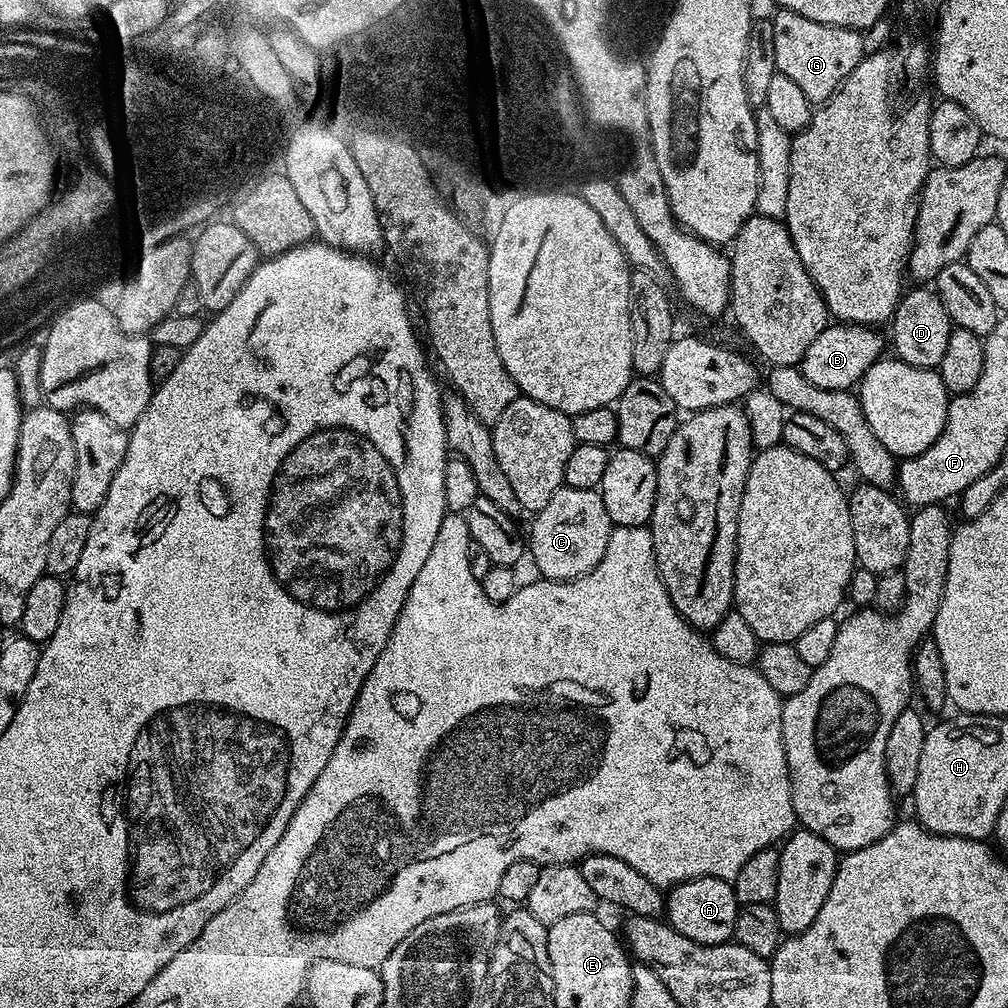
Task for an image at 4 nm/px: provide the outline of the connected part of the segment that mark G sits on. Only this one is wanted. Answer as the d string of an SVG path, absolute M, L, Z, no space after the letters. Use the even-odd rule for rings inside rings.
M780 10L777 13L771 17L776 71L796 83L812 105L819 106L840 89L850 70L864 59L866 49L860 37L863 35L854 28L814 22L814 18L806 18L797 12Z

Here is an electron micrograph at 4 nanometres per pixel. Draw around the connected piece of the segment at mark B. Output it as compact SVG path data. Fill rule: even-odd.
M843 322L829 323L827 328L814 338L810 350L800 360L800 372L814 386L822 386L826 390L851 389L859 385L861 378L881 359L886 340L879 336L875 327L866 324L845 324Z

